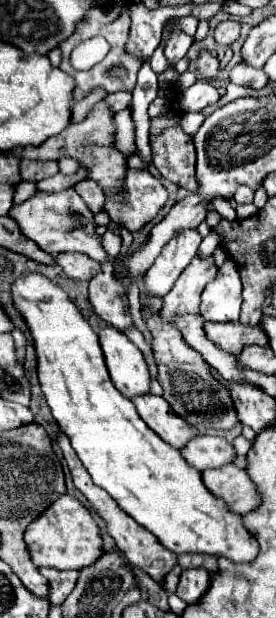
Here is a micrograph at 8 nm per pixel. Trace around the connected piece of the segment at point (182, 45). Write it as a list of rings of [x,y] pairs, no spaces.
[[[168,20],[168,24],[172,26],[172,30],[170,30],[170,38],[164,42],[164,56],[166,56],[166,58],[172,62],[172,66],[174,66],[182,56],[186,56],[186,52],[188,52],[188,48],[192,46],[194,38],[188,36],[188,34],[184,34],[184,32],[176,26],[176,20]]]

